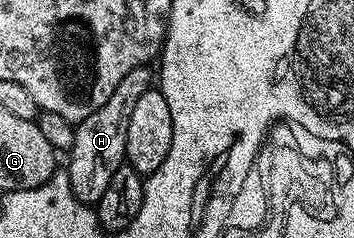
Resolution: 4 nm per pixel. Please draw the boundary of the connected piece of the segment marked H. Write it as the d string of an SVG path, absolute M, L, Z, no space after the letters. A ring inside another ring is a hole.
M149 66L132 69L132 73L127 73L120 80L120 85L116 85L112 97L108 97L108 101L104 101L104 105L100 105L100 109L96 109L96 113L92 113L87 119L75 126L74 144L68 152L70 164L64 167L64 174L70 178L70 194L76 196L82 203L97 205L100 197L104 197L104 189L108 189L108 181L112 181L112 173L116 173L116 169L123 166L126 158L128 117L132 117L132 109L136 109L136 101L140 101L140 97L144 97L144 93L151 90L152 71L150 75L150 70Z

